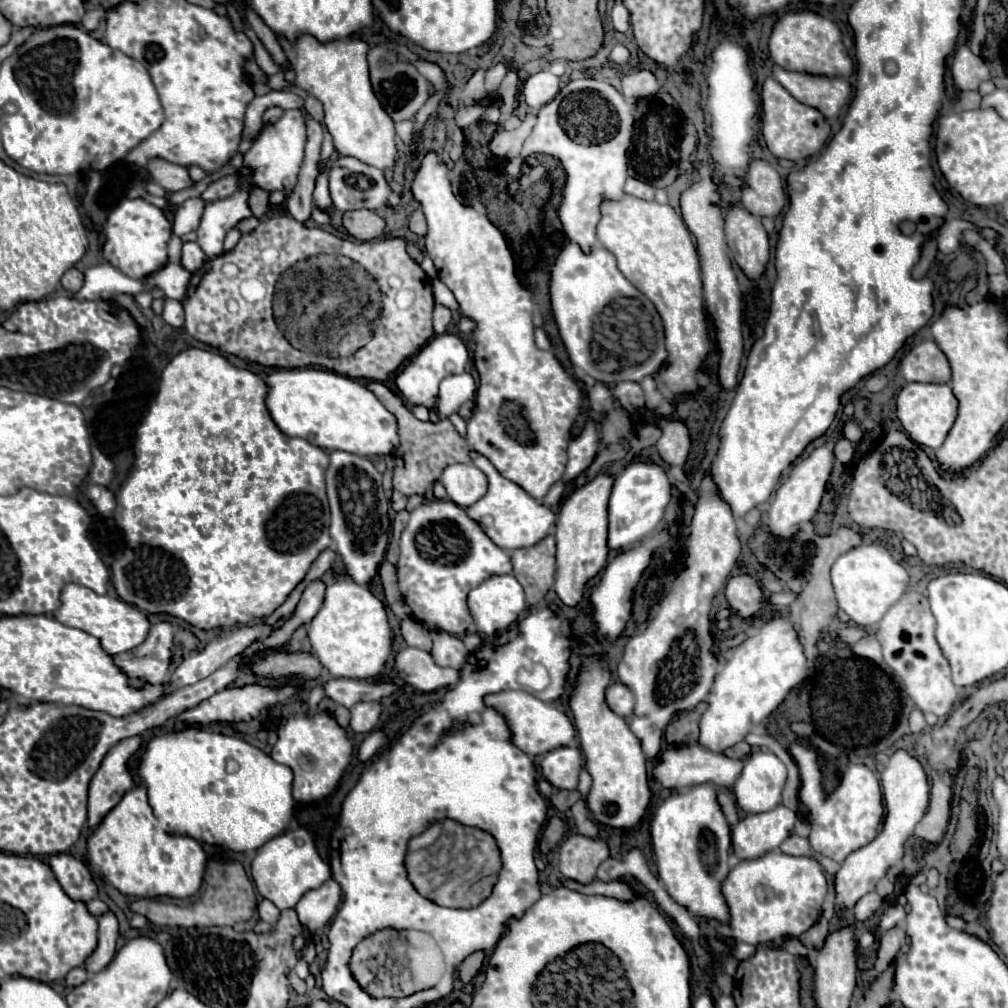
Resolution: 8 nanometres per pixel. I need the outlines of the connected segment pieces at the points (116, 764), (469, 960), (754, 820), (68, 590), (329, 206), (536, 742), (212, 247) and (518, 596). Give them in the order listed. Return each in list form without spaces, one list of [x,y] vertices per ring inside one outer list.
[[[141,736],[125,738],[117,746],[113,746],[105,760],[101,762],[101,768],[95,772],[89,784],[89,818],[87,828],[93,832],[101,818],[123,798],[127,790],[133,786],[133,776],[129,772],[129,758],[139,750]]]
[[[473,952],[471,956],[467,956],[459,968],[459,974],[461,974],[461,980],[463,982],[469,982],[483,966],[483,960],[485,960],[485,952]]]
[[[783,804],[765,814],[747,814],[731,832],[735,856],[759,858],[765,852],[777,850],[779,844],[791,836],[795,820],[797,814]]]
[[[67,584],[61,592],[61,606],[59,610],[53,612],[53,616],[71,628],[79,628],[95,638],[101,640],[101,646],[105,652],[109,654],[121,654],[121,652],[129,652],[133,648],[137,648],[141,642],[145,642],[151,622],[147,618],[145,612],[137,610],[137,606],[129,606],[127,602],[119,600],[119,598],[111,598],[111,596],[101,596],[85,586],[77,586],[77,584]]]
[[[325,166],[323,174],[317,176],[313,200],[315,200],[315,208],[317,210],[333,210],[333,202],[329,198],[329,188],[327,188],[327,166]]]
[[[509,690],[503,694],[493,694],[493,696],[485,698],[485,704],[495,706],[509,720],[509,726],[513,732],[513,744],[529,756],[539,756],[539,754],[545,754],[549,750],[569,746],[575,740],[577,730],[575,730],[573,722],[567,718],[567,714],[553,708],[547,702],[541,702],[539,698],[535,698],[529,692]]]
[[[239,166],[235,168],[233,174],[237,174],[241,182],[239,192],[231,194],[229,198],[206,203],[201,224],[197,228],[197,236],[199,236],[197,244],[209,258],[219,256],[223,252],[223,240],[227,232],[235,228],[243,218],[251,216],[247,198],[255,188],[255,184],[251,182],[253,170],[247,166]]]
[[[495,574],[495,576],[489,576],[487,580],[483,580],[477,588],[473,588],[469,592],[467,604],[469,604],[469,610],[475,618],[477,630],[483,636],[495,636],[499,632],[507,630],[513,622],[517,622],[519,614],[525,610],[525,592],[523,592],[523,586],[517,582],[515,576]]]

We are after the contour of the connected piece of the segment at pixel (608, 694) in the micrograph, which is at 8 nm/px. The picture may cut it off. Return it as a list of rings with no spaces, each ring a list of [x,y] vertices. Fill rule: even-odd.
[[[615,682],[605,690],[605,702],[615,714],[619,714],[623,718],[629,718],[633,714],[633,706],[635,706],[633,692],[627,686],[623,686],[621,682]]]

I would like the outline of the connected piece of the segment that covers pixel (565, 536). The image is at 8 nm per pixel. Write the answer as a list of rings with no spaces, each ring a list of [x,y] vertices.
[[[601,472],[585,486],[577,488],[561,506],[555,528],[555,540],[557,540],[555,592],[561,598],[561,602],[567,606],[575,606],[581,600],[587,580],[599,574],[607,562],[609,554],[607,506],[609,506],[609,494],[613,490],[613,478],[615,476],[609,472]]]

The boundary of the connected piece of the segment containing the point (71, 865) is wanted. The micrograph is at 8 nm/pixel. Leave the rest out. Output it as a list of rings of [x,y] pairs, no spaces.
[[[61,852],[61,854],[51,856],[47,864],[53,868],[59,884],[63,886],[69,898],[89,902],[97,896],[97,886],[83,860],[75,858],[69,852]]]

